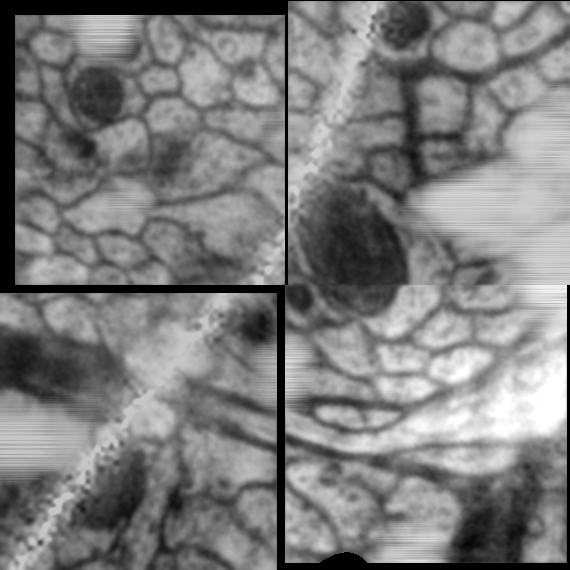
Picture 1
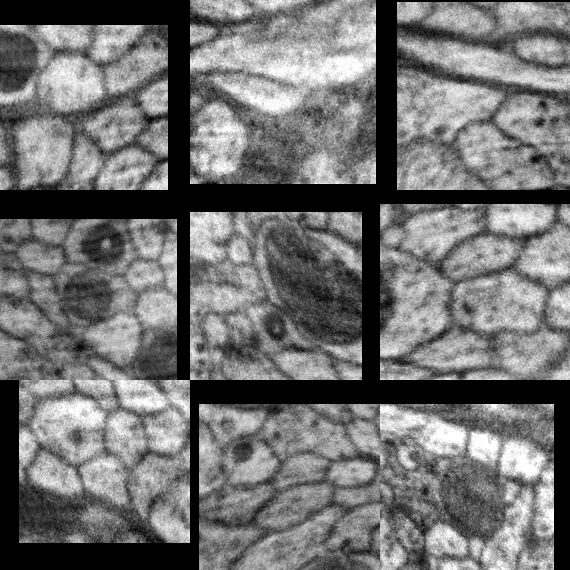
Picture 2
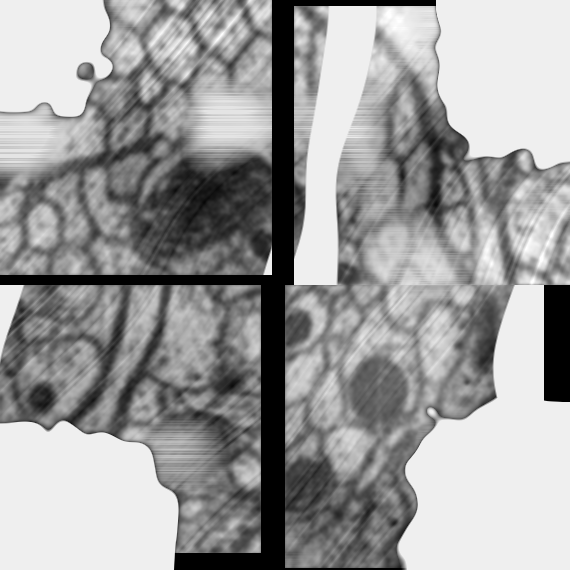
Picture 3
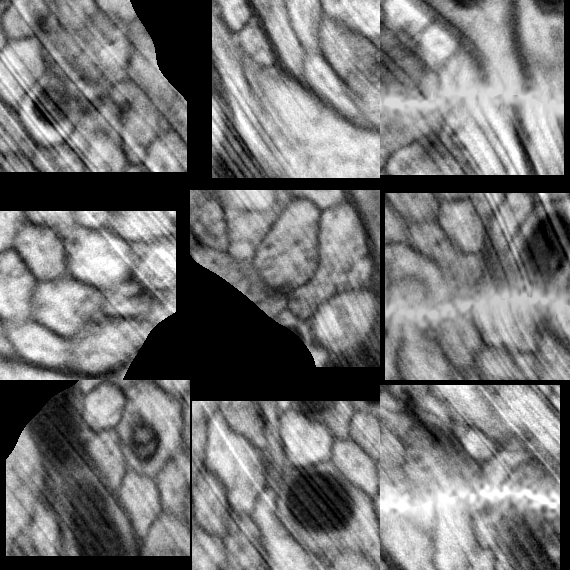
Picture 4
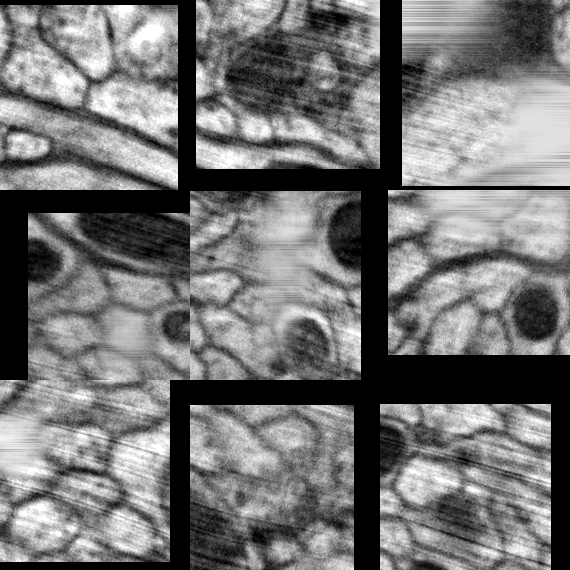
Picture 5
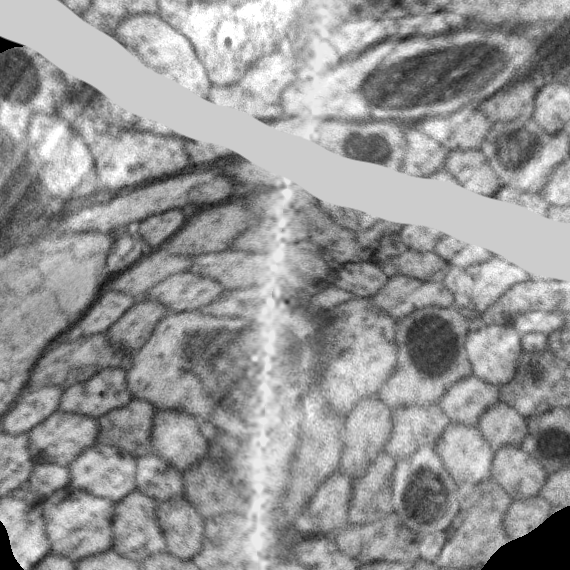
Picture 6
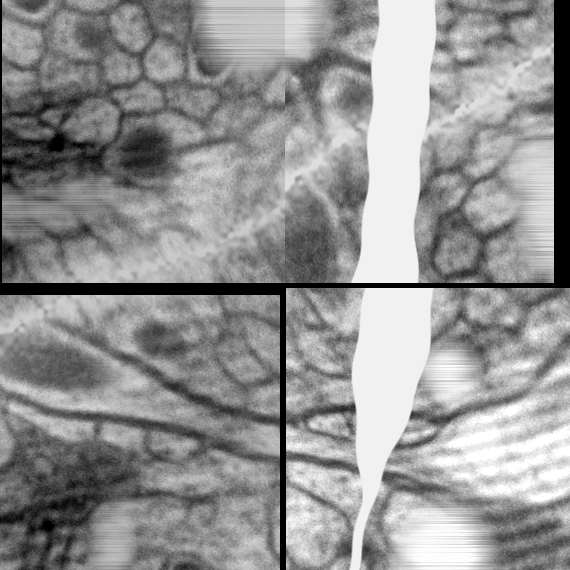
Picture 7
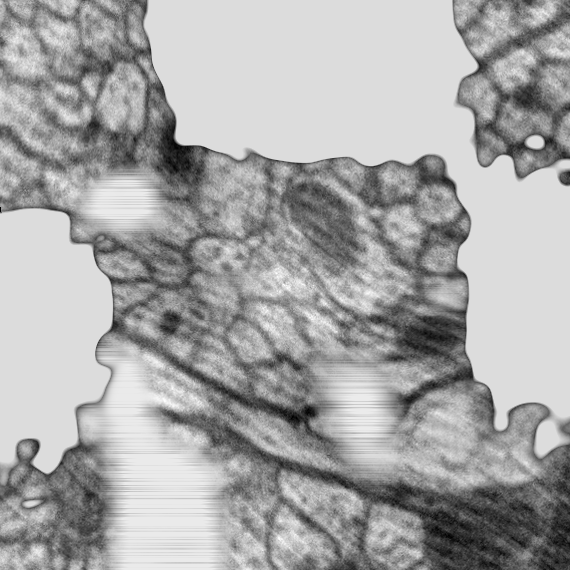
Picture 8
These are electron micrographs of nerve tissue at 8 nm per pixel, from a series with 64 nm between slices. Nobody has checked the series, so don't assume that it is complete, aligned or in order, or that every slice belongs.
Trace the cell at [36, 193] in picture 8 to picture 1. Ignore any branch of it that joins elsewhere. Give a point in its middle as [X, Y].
[71, 242]

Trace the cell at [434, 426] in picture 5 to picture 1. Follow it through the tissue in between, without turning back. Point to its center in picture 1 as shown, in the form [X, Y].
[98, 213]

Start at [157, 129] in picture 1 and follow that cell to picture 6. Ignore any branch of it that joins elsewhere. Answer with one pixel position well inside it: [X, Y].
[464, 401]

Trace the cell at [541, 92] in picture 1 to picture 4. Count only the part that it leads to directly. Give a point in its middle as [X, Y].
[562, 374]

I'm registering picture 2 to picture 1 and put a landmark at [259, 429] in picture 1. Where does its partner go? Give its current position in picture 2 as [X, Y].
[473, 65]

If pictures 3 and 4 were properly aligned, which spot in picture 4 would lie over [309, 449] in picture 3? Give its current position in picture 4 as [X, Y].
[334, 423]

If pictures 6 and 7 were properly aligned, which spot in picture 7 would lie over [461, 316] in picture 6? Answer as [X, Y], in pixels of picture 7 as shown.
[100, 163]

